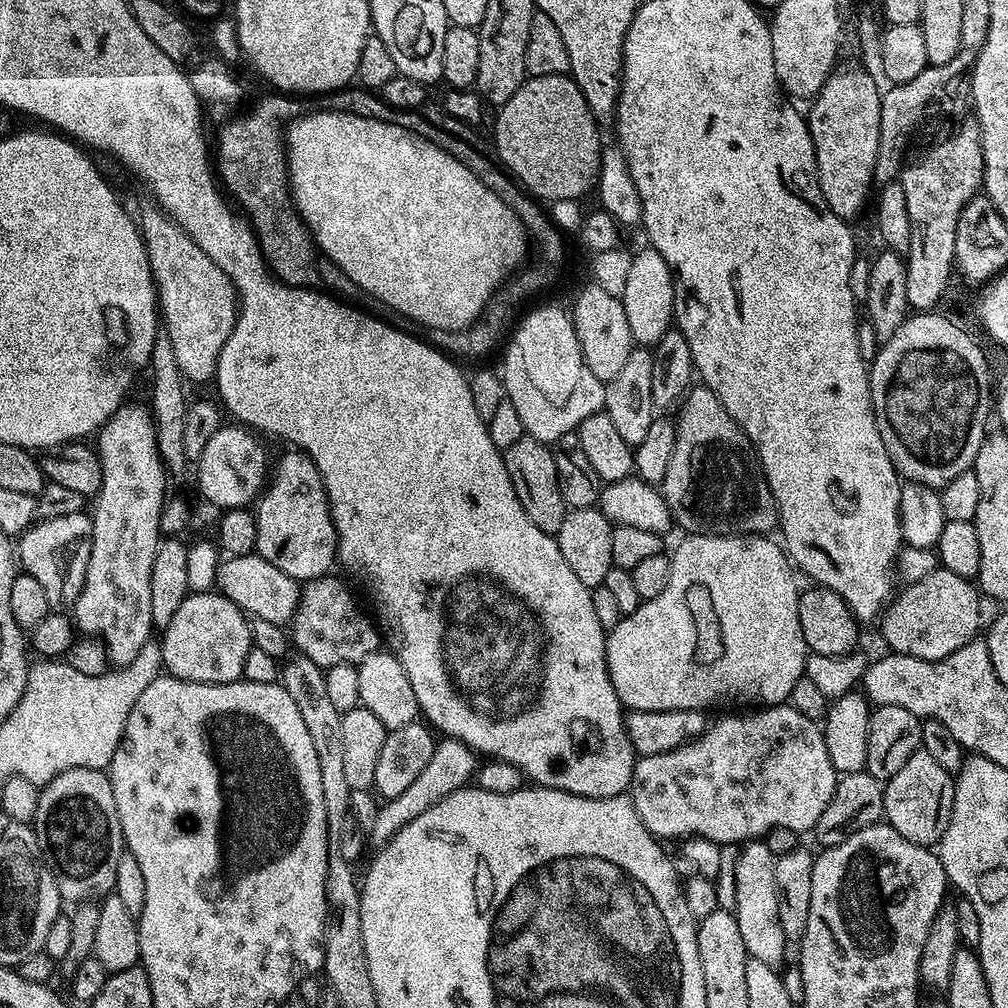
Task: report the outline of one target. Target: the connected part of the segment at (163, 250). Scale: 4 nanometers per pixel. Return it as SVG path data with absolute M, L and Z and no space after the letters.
M155 202L140 208L138 227L144 238L146 254L156 284L158 311L162 317L163 331L174 346L174 359L185 381L204 384L216 375L218 358L230 330L234 330L238 315L236 287L230 277L206 255L206 250L168 219L168 215Z

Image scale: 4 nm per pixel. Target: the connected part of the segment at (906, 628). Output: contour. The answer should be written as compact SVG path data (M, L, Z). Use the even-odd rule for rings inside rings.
M937 566L934 574L922 578L922 582L907 585L903 590L905 592L899 591L883 609L879 621L880 632L895 655L941 660L977 639L982 596L969 577Z

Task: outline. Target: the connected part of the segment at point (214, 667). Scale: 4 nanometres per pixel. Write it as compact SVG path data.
M193 591L178 606L159 641L167 675L203 684L232 684L244 675L246 654L253 647L249 617L219 591Z

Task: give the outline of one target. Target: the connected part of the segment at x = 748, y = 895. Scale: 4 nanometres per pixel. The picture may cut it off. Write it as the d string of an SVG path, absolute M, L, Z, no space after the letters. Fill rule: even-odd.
M763 839L745 843L734 866L734 882L738 890L736 921L748 955L758 958L758 962L766 962L766 966L779 969L790 948L790 941L786 934L782 934L782 922L778 919L778 885L774 882L776 858L770 854Z

